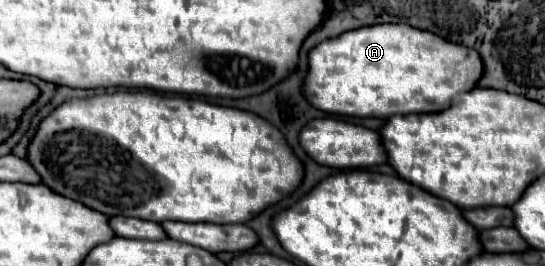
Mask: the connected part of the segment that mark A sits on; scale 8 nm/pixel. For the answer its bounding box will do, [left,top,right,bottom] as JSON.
[302,25,482,119]

